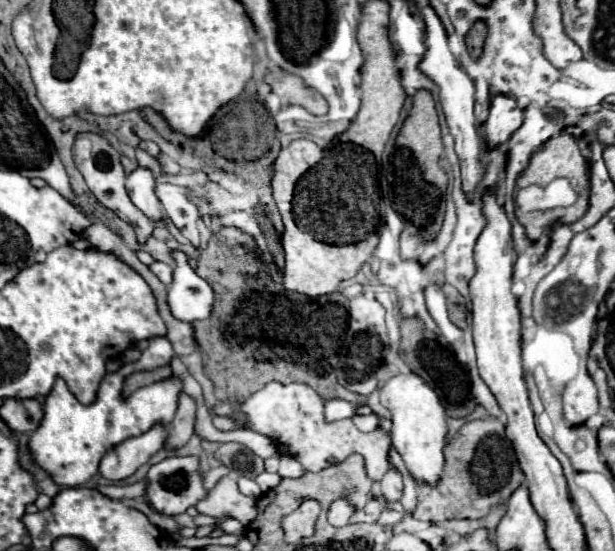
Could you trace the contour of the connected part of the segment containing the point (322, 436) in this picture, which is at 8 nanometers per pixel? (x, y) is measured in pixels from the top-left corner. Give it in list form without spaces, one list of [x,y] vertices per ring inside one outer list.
[[[269,383],[261,391],[253,393],[243,405],[243,413],[247,415],[251,429],[271,437],[279,445],[287,445],[287,451],[307,469],[319,471],[325,469],[329,463],[327,459],[333,457],[339,463],[353,453],[363,455],[367,465],[367,475],[373,481],[381,481],[383,475],[389,471],[389,447],[391,437],[381,427],[371,433],[363,433],[355,427],[351,419],[341,419],[335,423],[325,423],[323,419],[323,401],[321,397],[303,383]]]

